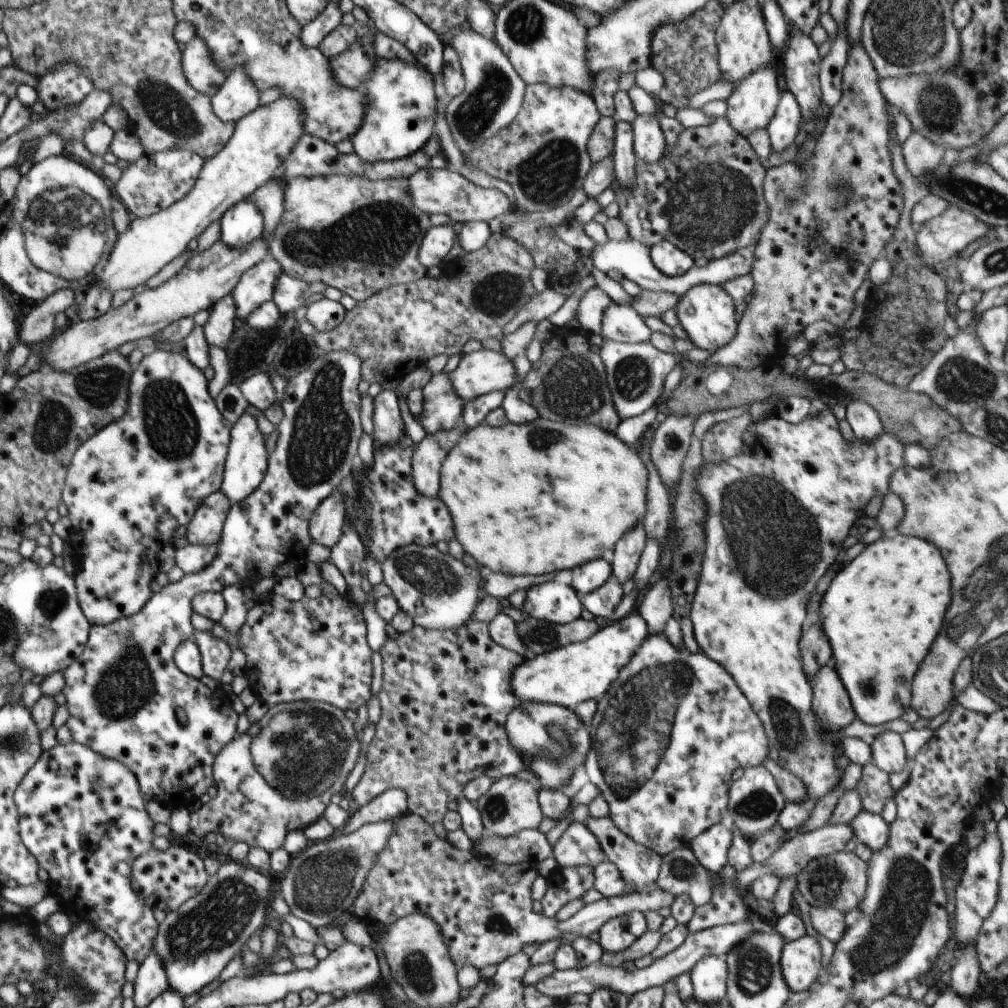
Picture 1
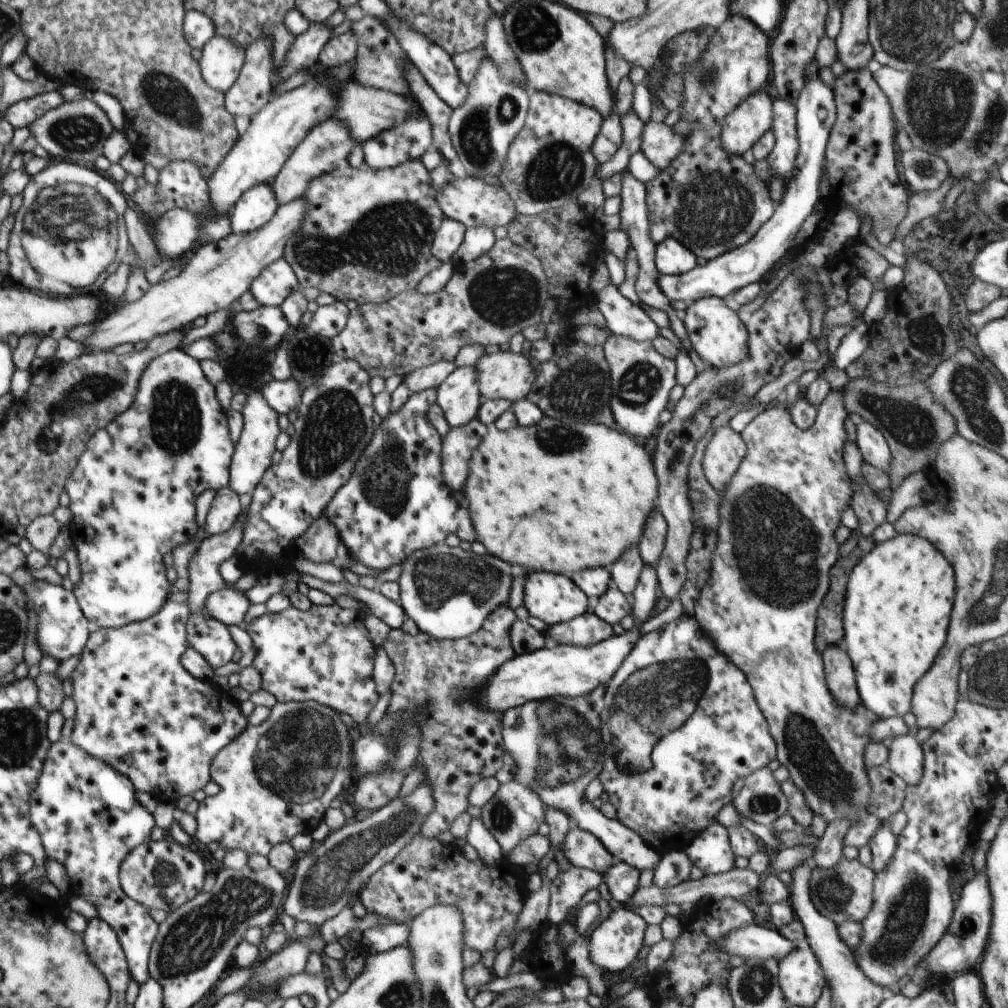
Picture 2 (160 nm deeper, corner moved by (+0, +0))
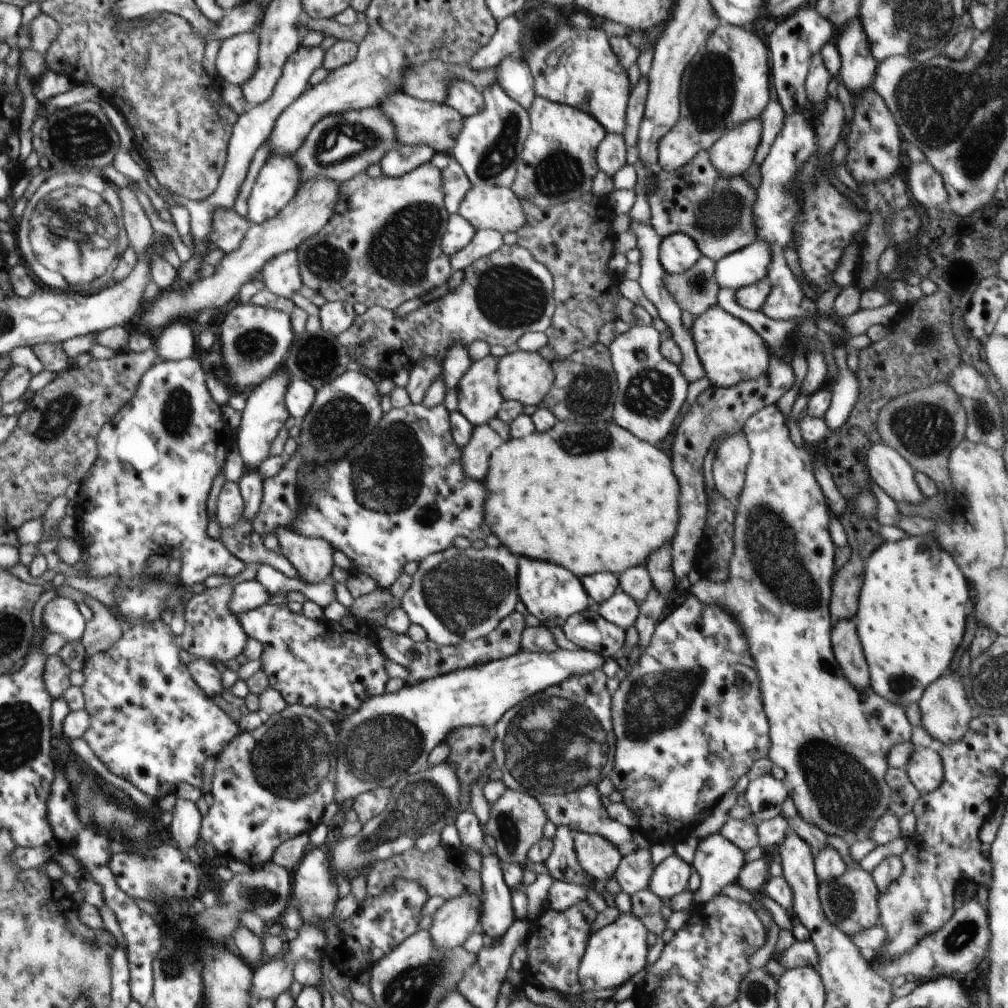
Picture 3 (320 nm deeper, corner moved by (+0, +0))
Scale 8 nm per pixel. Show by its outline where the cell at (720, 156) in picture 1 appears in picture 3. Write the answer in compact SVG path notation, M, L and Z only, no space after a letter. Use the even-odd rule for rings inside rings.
M700 151L688 164L676 172L662 170L655 176L655 184L650 193L646 193L652 218L650 224L658 236L666 238L674 233L686 233L691 236L703 256L717 262L721 258L746 248L756 241L757 232L753 217L753 204L756 200L756 189L742 177L723 177L711 164L708 151Z

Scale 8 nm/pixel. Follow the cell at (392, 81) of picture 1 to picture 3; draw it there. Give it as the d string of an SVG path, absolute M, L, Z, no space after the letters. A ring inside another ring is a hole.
M402 145L390 149L379 162L384 175L401 177L423 164L430 163L435 150L424 145Z

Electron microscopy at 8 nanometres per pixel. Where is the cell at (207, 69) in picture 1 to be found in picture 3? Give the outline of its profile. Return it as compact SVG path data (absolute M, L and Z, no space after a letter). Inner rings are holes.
M240 33L221 41L216 59L218 80L242 86L258 68L259 34Z

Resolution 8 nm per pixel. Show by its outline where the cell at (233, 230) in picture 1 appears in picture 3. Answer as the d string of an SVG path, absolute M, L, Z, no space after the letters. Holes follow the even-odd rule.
M270 155L260 169L248 200L247 218L251 224L262 224L274 218L297 195L301 187L301 172L294 155Z

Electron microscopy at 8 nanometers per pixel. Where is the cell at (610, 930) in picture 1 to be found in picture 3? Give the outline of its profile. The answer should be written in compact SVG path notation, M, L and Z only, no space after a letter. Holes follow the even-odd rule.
M620 913L612 924L592 932L578 969L581 990L594 992L619 988L634 974L638 974L646 966L646 955L649 950L646 943L647 932L644 923L632 913Z

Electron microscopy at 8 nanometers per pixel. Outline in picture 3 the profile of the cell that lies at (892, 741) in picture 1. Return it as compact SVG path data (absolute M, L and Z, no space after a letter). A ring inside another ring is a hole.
M934 746L916 747L905 770L922 795L934 792L943 783L942 759Z

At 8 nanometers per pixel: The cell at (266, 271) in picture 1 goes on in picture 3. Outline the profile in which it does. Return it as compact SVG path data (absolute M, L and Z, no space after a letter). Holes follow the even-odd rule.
M292 249L267 260L259 274L264 284L275 295L291 299L303 282L299 271L297 250Z

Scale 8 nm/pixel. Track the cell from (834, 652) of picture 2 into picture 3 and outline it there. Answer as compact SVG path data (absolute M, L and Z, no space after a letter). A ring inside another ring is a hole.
M837 620L831 628L831 643L837 663L850 683L860 690L866 688L871 682L871 676L855 620Z

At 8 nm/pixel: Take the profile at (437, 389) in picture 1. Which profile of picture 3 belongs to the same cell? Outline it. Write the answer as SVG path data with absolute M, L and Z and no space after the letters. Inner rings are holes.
M491 354L474 361L460 379L458 412L474 427L496 417L505 401L499 389L497 362L498 358Z

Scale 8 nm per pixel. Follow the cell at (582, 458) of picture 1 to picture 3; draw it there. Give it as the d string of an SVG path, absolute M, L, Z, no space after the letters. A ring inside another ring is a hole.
M558 421L548 432L534 431L531 435L519 439L512 438L491 454L484 484L488 493L485 500L485 521L491 528L491 532L500 538L502 545L508 547L510 552L529 559L554 562L554 564L567 568L579 578L602 571L611 572L618 576L629 568L646 564L647 558L655 550L671 542L680 520L679 496L681 486L673 471L672 457L656 448L656 445L652 446L648 442L638 440L628 430L624 430L612 422L580 424Z

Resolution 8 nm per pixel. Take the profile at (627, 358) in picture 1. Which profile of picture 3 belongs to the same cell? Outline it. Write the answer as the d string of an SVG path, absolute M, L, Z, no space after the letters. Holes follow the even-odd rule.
M636 325L617 336L608 346L618 383L614 422L654 445L674 432L689 384L679 365L662 356L661 342L661 334L652 325Z

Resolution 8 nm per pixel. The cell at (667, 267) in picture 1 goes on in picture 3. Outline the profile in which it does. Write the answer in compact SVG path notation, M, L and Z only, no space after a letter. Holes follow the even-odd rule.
M674 233L662 240L659 261L666 274L686 273L703 256L696 241L686 233Z

